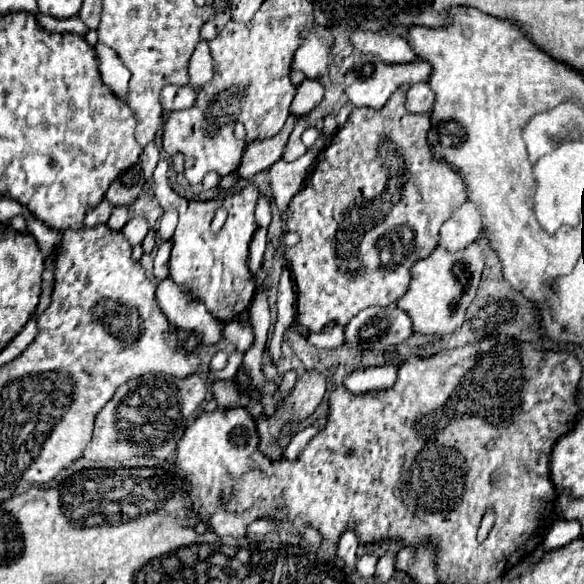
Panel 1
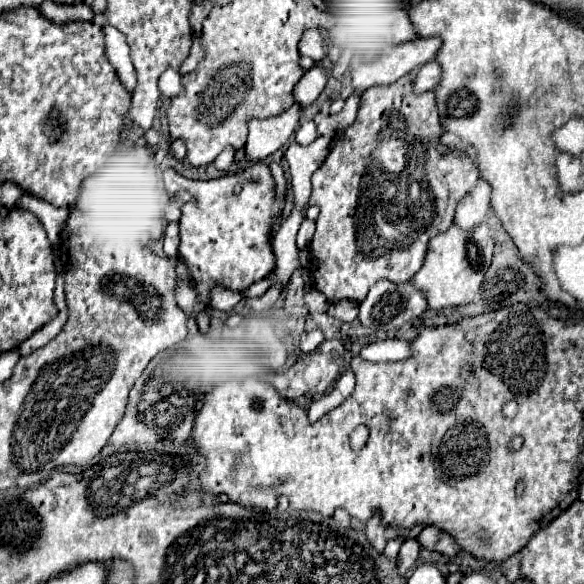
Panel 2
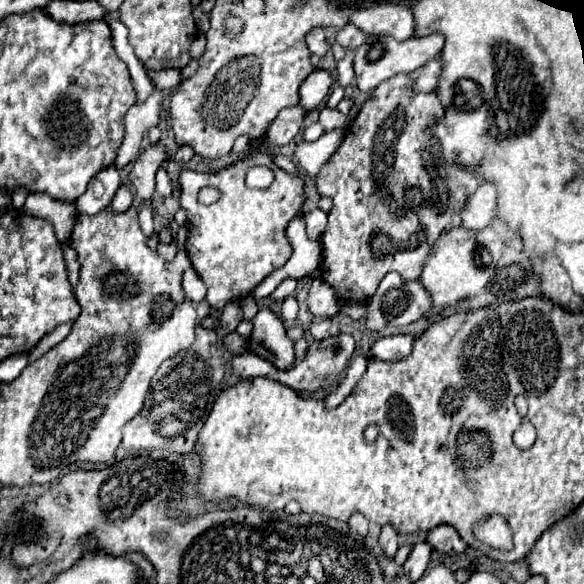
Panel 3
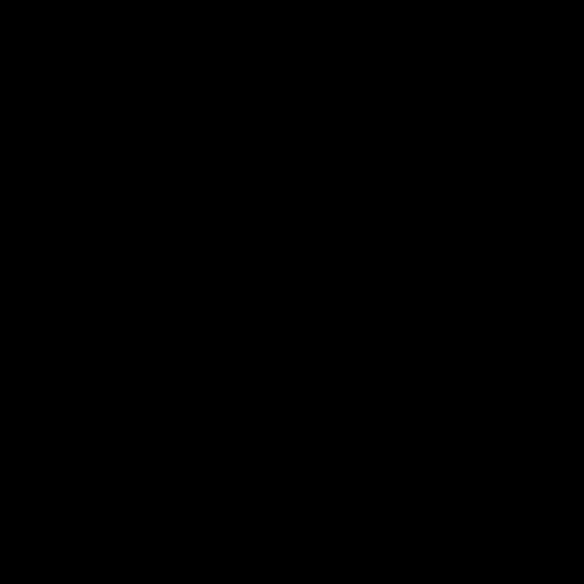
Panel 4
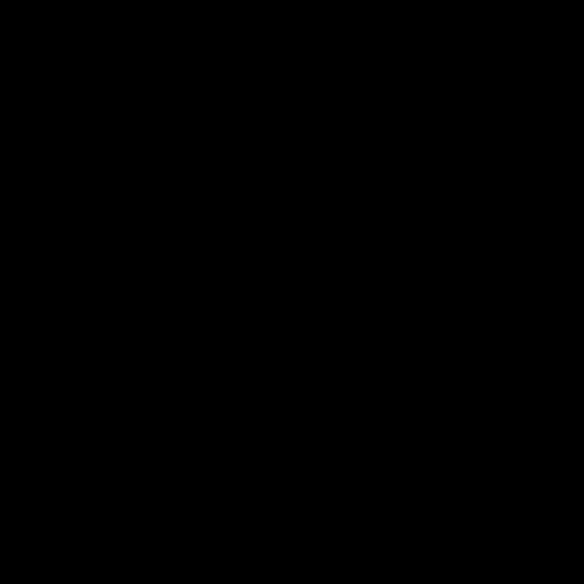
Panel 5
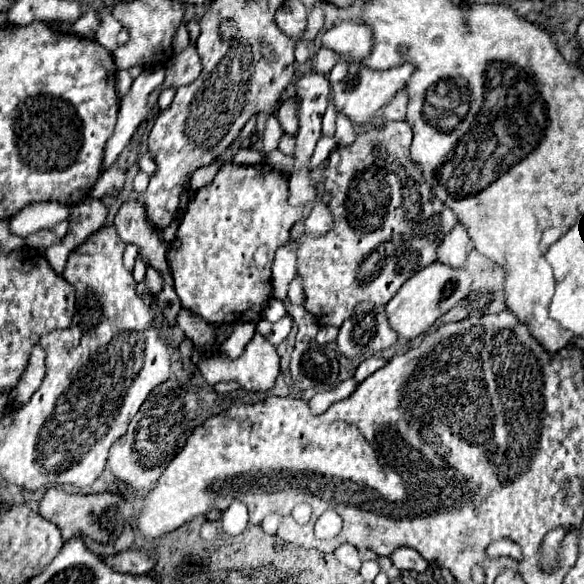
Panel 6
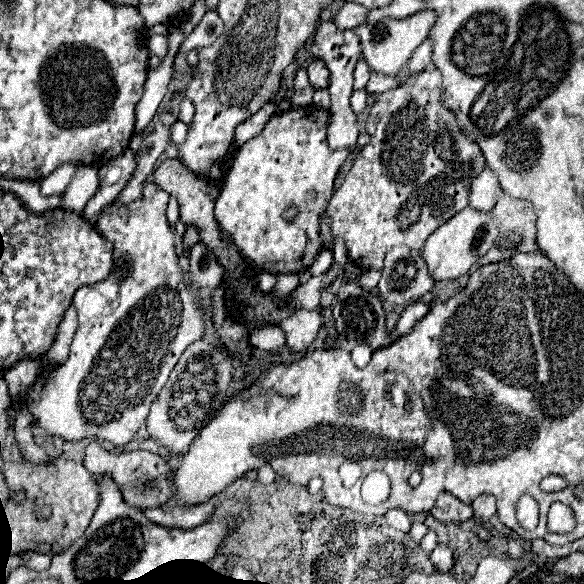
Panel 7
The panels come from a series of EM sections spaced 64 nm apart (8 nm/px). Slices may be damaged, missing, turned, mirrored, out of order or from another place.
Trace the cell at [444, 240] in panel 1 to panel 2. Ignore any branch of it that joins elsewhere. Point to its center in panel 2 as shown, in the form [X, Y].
[474, 208]

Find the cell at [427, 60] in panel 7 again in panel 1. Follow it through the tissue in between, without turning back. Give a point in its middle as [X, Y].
[421, 99]

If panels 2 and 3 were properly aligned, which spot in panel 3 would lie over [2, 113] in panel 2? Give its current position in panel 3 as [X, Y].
[9, 114]

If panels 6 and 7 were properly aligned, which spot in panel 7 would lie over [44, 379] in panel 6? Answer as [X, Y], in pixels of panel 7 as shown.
[78, 333]

